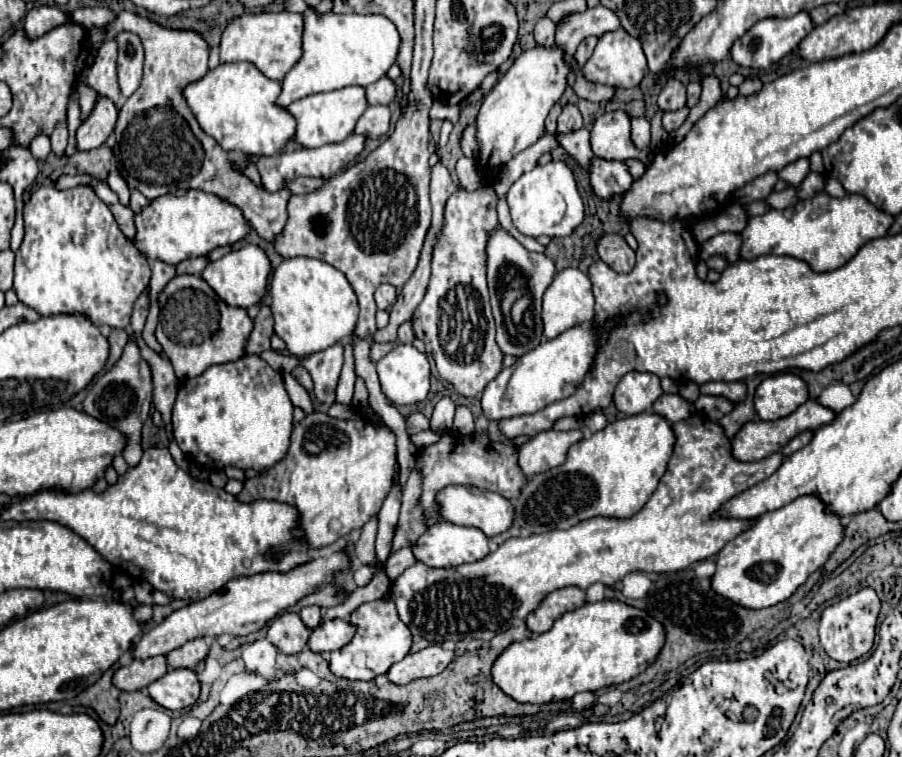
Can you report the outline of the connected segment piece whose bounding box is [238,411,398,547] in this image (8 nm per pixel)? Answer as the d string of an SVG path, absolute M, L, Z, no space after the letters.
M314 411L294 425L290 449L276 465L244 483L240 501L276 499L300 511L310 547L332 545L354 529L362 529L382 507L396 483L396 435L374 425L362 413L354 419L332 419Z

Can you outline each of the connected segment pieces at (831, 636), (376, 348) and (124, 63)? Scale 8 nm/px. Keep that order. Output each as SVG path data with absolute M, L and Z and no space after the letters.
M864 587L858 593L826 607L822 611L822 617L820 617L820 643L822 643L824 651L832 659L845 664L866 655L874 645L874 631L876 631L878 611L880 611L880 599L878 599L876 591L870 589L870 587Z
M372 343L372 351L370 351L372 363L376 363L378 359L382 359L392 349L394 349L394 343Z
M128 31L116 35L118 43L118 81L124 97L130 97L142 81L144 49L140 37Z

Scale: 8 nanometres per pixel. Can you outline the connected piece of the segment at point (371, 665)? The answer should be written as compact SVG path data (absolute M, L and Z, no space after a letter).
M390 599L362 603L358 609L352 611L350 625L356 627L350 643L330 653L330 671L336 677L352 681L372 681L378 675L384 675L396 661L402 661L410 653L412 635L408 627L398 619L398 613L394 611L394 603L390 603Z

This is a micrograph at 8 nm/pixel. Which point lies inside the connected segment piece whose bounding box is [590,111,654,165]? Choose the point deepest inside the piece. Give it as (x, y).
(610, 139)

